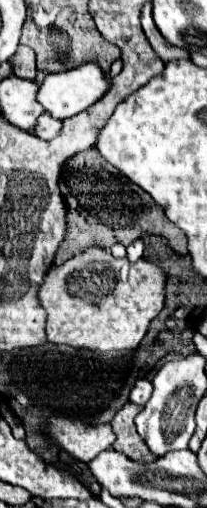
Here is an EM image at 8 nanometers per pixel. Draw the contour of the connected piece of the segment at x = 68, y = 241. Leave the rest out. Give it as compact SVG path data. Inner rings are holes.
M90 147L86 151L76 153L66 161L62 167L62 177L60 183L64 189L60 189L66 209L68 209L68 221L66 221L66 235L64 241L60 243L54 265L62 265L66 259L70 259L74 253L90 247L90 245L102 245L102 247L112 247L114 243L130 245L142 233L154 233L154 235L164 235L170 243L170 247L186 255L186 233L178 229L166 215L162 215L162 207L154 203L154 199L128 181L114 165L110 165L96 147ZM70 181L70 187L66 183Z

